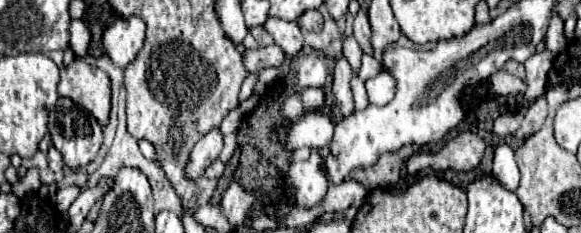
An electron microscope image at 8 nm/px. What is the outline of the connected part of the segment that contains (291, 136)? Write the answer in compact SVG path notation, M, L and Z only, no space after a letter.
M308 112L300 122L290 124L286 132L286 142L290 150L310 146L324 148L332 142L334 124L320 112Z

